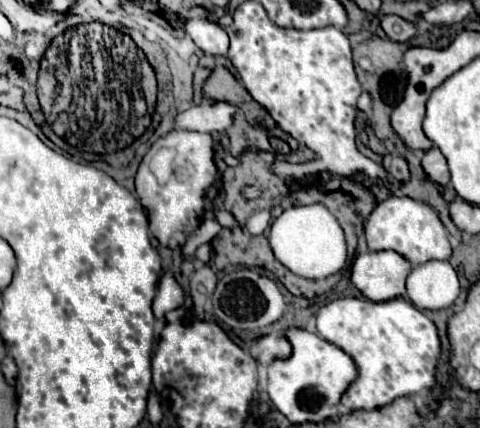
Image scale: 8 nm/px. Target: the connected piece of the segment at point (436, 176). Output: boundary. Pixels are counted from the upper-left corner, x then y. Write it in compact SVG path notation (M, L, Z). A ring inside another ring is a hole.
M433 146L427 152L423 152L421 166L423 166L427 178L433 184L437 184L437 186L447 186L449 184L449 168L447 168L447 162L445 162L445 158L439 152L437 146Z

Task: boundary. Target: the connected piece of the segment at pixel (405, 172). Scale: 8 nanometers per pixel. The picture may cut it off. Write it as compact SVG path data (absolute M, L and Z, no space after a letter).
M385 154L381 166L383 166L383 168L387 170L387 174L389 174L393 180L397 180L397 182L407 182L409 176L411 176L411 174L409 174L409 168L407 168L407 162L405 162L405 158L401 158L401 156Z

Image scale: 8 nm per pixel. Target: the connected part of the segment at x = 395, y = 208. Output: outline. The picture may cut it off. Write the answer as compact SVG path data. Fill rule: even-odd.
M391 196L379 202L363 224L363 234L369 250L395 250L411 264L423 264L429 260L449 260L451 256L451 242L437 212L425 202L417 202L407 196Z

